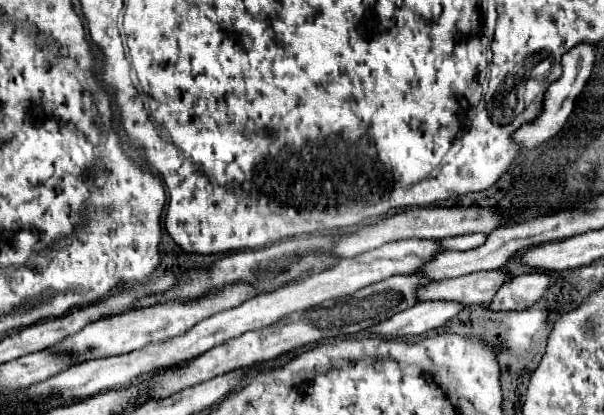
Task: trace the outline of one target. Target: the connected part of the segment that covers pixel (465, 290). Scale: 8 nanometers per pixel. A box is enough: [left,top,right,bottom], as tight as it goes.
[418,269,512,305]

